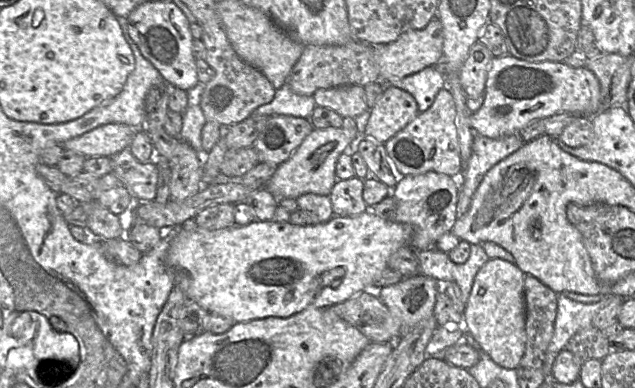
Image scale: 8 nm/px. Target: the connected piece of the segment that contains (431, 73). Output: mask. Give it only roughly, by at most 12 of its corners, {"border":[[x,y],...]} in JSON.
{"border":[[426,67],[405,78],[385,81],[415,98],[419,112],[446,87],[439,67]]}

